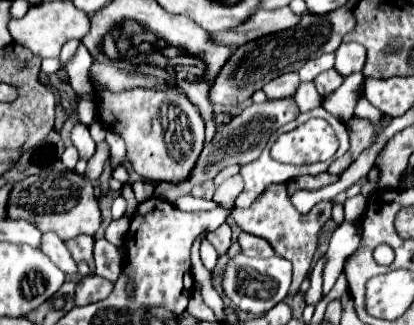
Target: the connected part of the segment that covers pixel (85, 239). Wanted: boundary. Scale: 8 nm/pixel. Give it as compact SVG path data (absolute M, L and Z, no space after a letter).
M78 235L66 241L66 247L72 255L72 259L78 263L80 259L88 261L90 269L94 269L94 259L92 259L92 249L94 249L94 239L90 235Z

